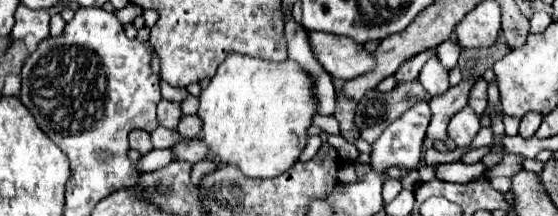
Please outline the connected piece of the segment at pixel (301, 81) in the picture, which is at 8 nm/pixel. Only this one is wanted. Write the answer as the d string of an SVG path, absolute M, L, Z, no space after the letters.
M231 53L227 61L217 69L215 77L209 81L209 87L199 95L197 117L201 119L201 139L207 143L209 151L217 155L223 163L239 167L245 177L251 179L273 179L287 171L291 163L299 159L301 149L307 143L307 127L315 113L315 101L311 101L311 77L299 71L299 65L285 61L283 65L267 65L253 57L243 57Z

